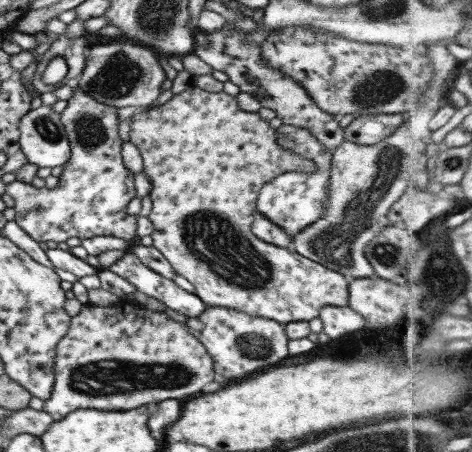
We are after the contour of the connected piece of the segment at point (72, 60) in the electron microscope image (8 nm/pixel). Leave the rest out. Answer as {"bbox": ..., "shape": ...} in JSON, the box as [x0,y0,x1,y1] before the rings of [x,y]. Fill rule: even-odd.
{"bbox":[32,34,90,94],"shape":[[[66,34],[56,36],[51,48],[42,57],[42,61],[37,63],[38,69],[32,80],[32,86],[38,90],[39,94],[52,90],[42,82],[42,73],[50,64],[51,59],[56,58],[56,56],[64,58],[66,61],[68,74],[65,82],[73,84],[84,71],[87,61],[86,52],[90,46],[88,36],[83,35],[78,36],[78,38],[68,38]]]}

